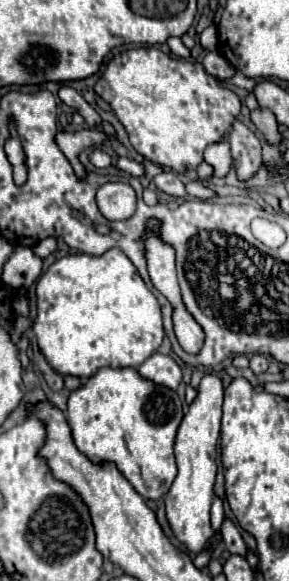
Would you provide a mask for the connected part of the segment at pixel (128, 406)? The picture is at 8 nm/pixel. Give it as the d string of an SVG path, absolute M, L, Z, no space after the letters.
M104 367L68 397L68 425L76 447L92 463L114 463L144 499L164 497L176 477L174 439L182 417L176 391L142 379L132 367Z

